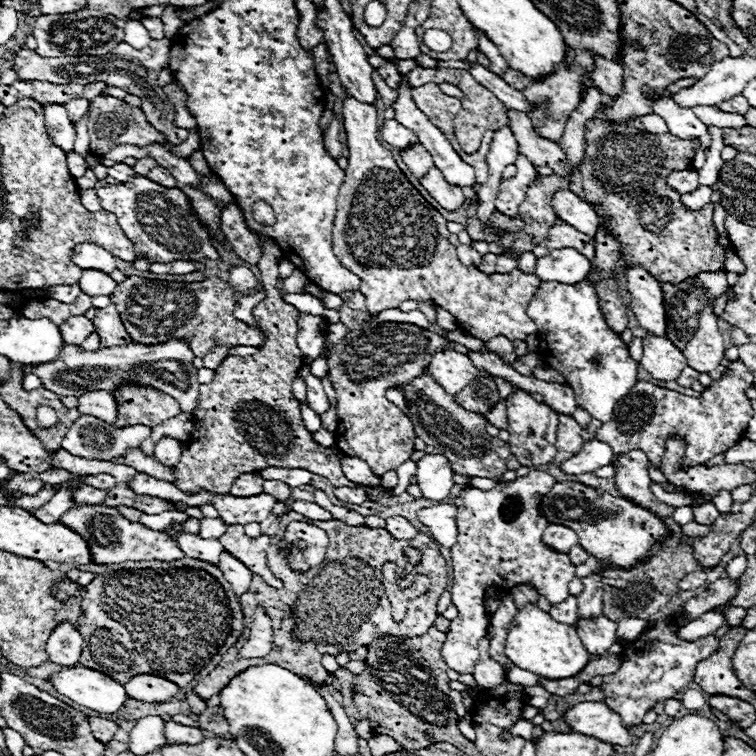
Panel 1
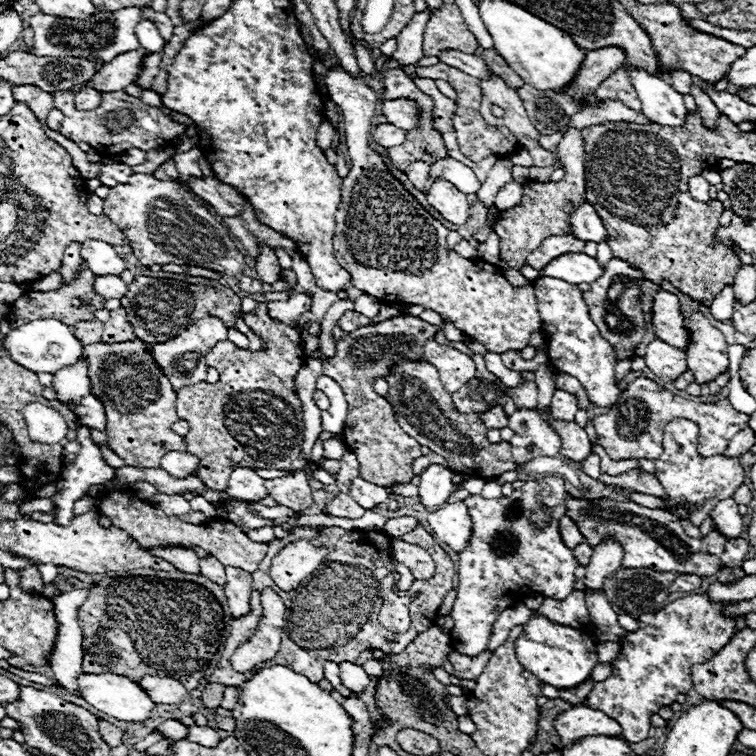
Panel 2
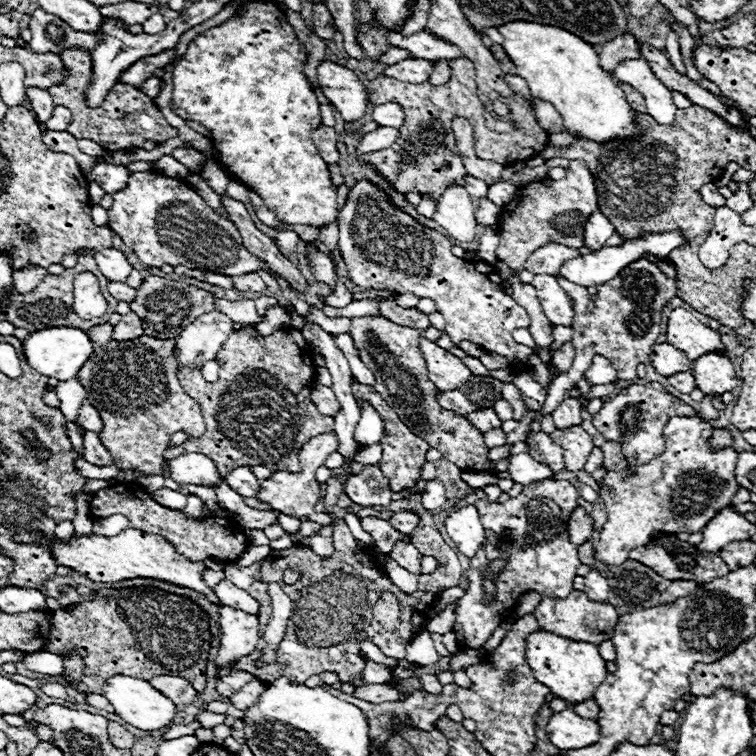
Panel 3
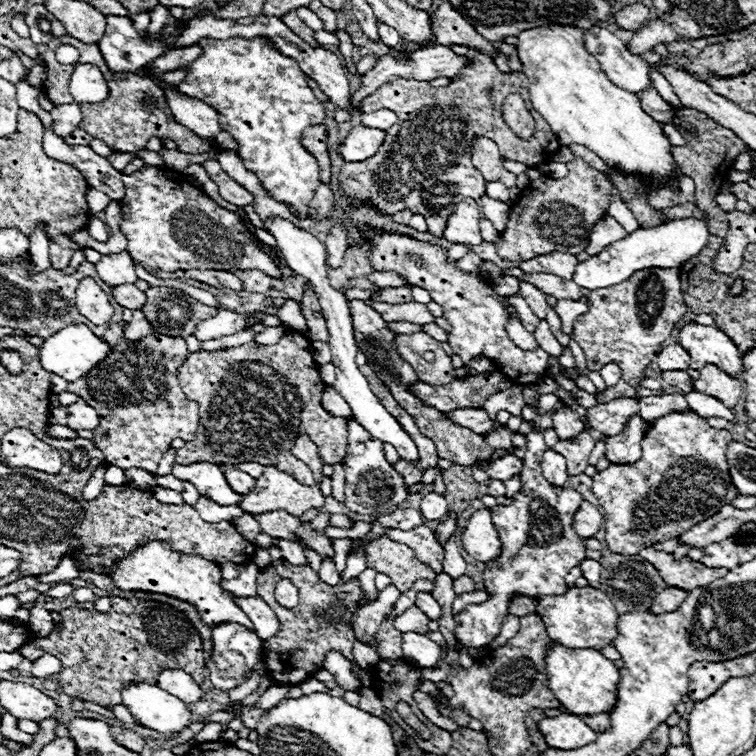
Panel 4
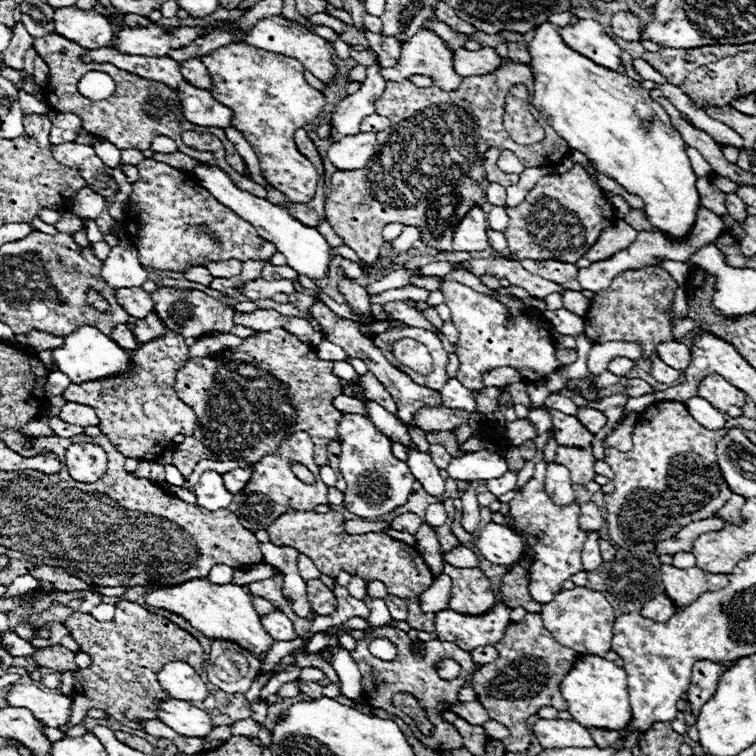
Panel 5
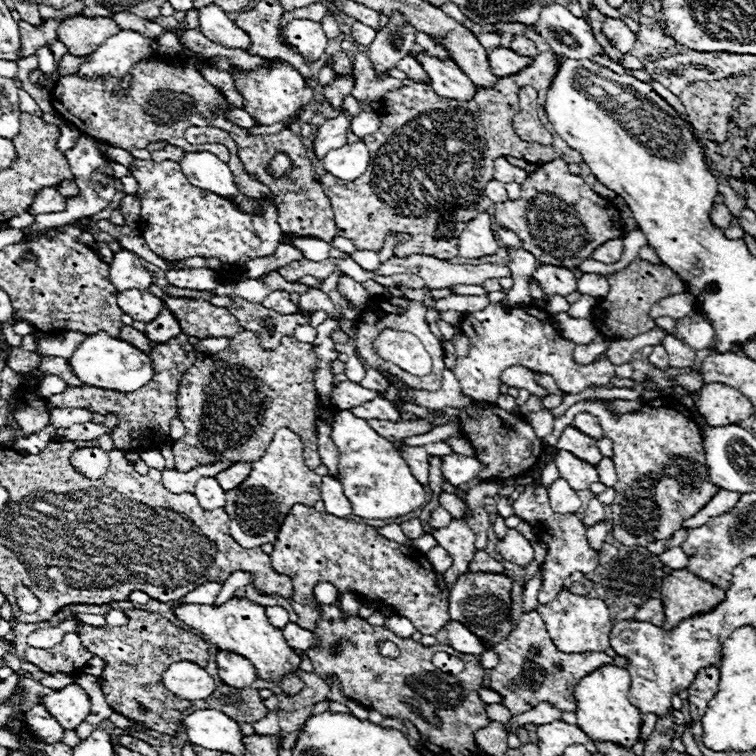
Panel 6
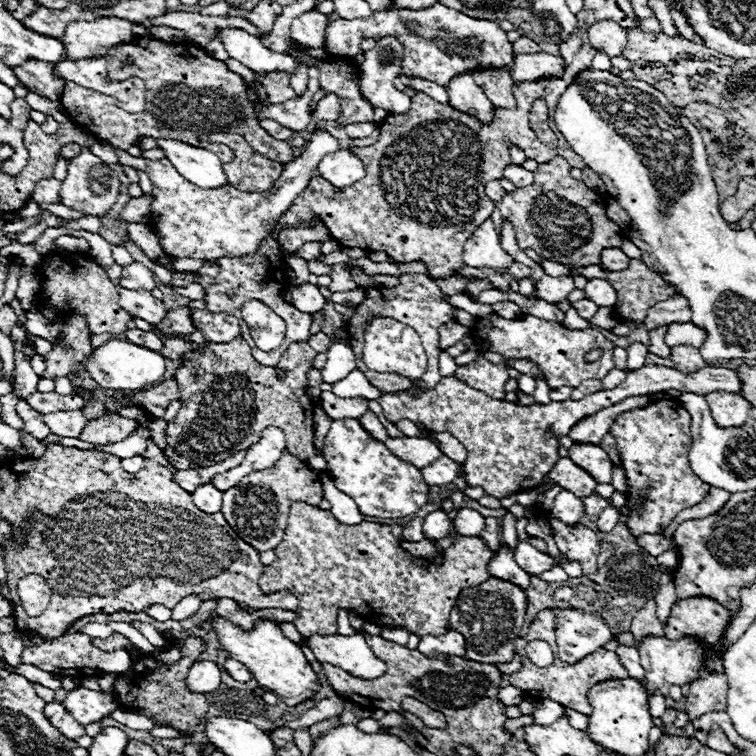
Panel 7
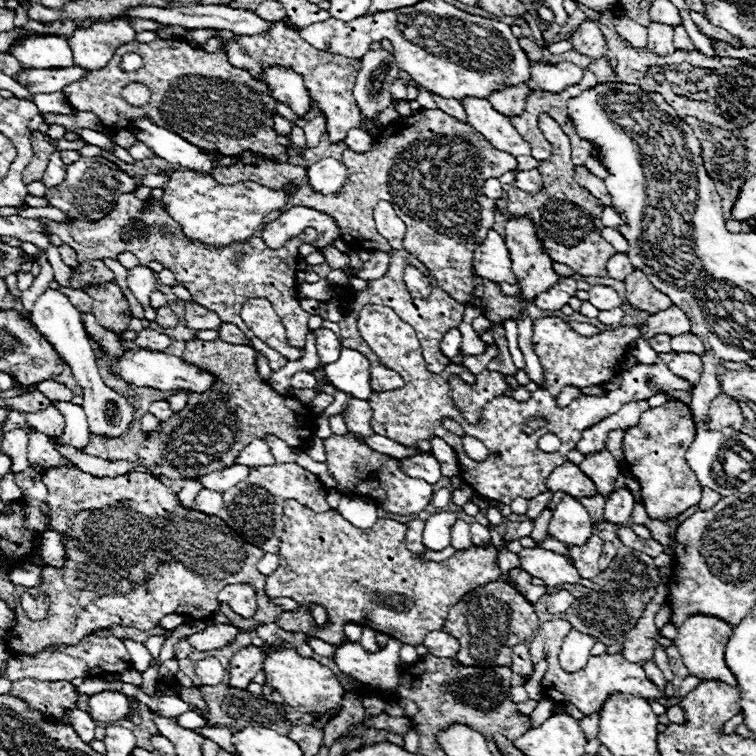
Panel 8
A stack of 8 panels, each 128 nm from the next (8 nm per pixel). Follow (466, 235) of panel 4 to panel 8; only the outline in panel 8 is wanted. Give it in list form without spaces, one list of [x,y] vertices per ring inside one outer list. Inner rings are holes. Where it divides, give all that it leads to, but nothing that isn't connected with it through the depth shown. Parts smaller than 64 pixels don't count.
[[[494,230],[488,232],[484,244],[480,244],[480,248],[474,252],[472,266],[480,278],[486,278],[492,282],[516,284],[510,252],[504,244],[504,238]]]

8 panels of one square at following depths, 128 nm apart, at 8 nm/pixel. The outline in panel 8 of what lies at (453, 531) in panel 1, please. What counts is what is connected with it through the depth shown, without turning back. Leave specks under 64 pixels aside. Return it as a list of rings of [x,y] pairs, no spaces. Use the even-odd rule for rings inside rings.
[[[524,548],[520,552],[520,566],[530,576],[544,580],[544,584],[550,588],[562,588],[582,580],[578,568],[566,556],[544,548]]]

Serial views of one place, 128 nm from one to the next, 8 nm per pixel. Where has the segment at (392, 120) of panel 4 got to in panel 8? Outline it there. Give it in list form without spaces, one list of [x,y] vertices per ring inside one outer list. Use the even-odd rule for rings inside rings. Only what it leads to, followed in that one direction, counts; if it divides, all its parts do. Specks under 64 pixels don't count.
[[[352,128],[352,130],[348,132],[348,136],[346,136],[344,142],[346,142],[346,146],[348,146],[350,150],[354,150],[354,152],[358,152],[358,154],[364,154],[364,152],[368,152],[370,146],[374,144],[374,138],[372,138],[368,132],[360,130],[360,128]]]

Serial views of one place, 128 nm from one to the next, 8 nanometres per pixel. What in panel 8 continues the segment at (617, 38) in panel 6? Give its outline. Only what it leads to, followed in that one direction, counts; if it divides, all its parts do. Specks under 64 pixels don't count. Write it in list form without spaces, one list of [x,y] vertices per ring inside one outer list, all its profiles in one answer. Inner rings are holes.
[[[584,20],[574,32],[570,32],[568,42],[574,46],[576,52],[588,58],[602,58],[606,52],[606,42],[600,28],[590,20]]]

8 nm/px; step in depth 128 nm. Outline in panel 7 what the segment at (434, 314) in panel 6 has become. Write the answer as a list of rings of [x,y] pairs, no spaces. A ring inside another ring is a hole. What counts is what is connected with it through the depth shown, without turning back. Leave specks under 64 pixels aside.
[[[442,350],[439,356],[439,370],[442,376],[454,375],[457,364],[447,351]]]

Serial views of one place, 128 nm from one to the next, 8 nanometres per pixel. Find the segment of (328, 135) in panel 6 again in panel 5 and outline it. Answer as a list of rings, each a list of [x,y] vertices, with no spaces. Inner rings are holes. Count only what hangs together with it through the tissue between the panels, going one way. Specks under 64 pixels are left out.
[[[378,64],[368,66],[368,76],[362,82],[362,88],[356,94],[340,100],[340,104],[332,112],[330,142],[338,142],[346,136],[360,132],[362,118],[376,112],[374,104],[380,98],[380,94],[384,92],[384,84],[386,84],[384,78],[378,74],[378,70],[380,70]]]

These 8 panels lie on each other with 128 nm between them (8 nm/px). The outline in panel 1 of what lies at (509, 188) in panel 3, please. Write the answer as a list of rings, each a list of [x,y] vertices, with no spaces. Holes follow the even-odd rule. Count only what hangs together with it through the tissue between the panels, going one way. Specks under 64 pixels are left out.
[[[518,156],[516,158],[516,168],[518,168],[518,174],[514,178],[508,178],[508,180],[502,180],[500,182],[500,190],[496,194],[496,208],[506,214],[506,216],[516,216],[518,214],[518,206],[524,202],[526,198],[526,188],[530,186],[532,180],[538,178],[534,166],[526,160],[526,156]]]

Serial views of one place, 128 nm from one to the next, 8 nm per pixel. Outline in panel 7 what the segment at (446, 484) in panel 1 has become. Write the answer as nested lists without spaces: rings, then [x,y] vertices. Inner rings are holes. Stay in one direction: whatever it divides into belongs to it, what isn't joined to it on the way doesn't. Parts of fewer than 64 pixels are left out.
[[[444,510],[430,512],[424,518],[424,536],[426,536],[426,540],[434,542],[434,540],[440,540],[440,538],[446,538],[448,532],[450,532],[450,518]]]

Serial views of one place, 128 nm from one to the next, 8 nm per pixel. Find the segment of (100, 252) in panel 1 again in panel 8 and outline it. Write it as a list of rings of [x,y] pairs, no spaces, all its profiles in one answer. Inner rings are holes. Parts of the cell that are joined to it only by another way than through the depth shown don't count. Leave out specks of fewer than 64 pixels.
[[[136,266],[128,270],[128,288],[136,300],[144,306],[144,318],[154,321],[154,308],[150,306],[150,294],[156,290],[156,274],[148,266]]]

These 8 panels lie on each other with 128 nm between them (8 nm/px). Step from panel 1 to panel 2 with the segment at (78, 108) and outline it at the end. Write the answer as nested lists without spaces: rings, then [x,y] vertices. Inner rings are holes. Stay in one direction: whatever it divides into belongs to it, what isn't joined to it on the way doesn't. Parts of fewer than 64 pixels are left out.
[[[82,84],[76,98],[74,98],[74,102],[76,102],[76,108],[80,108],[80,110],[92,110],[92,108],[100,106],[102,94],[98,90],[90,88],[88,84]]]

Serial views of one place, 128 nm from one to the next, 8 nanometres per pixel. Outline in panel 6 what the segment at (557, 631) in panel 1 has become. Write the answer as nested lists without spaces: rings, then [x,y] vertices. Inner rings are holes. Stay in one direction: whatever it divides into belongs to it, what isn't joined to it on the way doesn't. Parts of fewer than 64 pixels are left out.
[[[610,664],[584,676],[584,680],[580,680],[580,684],[574,688],[574,696],[578,702],[578,708],[576,708],[578,726],[584,728],[584,732],[592,740],[612,742],[624,748],[632,748],[634,744],[640,742],[642,712],[628,700],[630,682],[632,680],[626,668],[618,668]]]

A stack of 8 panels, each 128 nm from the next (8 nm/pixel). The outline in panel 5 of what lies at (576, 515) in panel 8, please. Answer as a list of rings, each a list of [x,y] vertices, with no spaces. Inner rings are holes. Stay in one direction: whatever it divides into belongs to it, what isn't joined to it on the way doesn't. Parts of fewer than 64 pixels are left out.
[[[548,464],[546,492],[552,498],[552,502],[558,504],[558,506],[576,504],[576,496],[574,496],[574,490],[572,490],[568,468],[564,468],[560,464]]]

